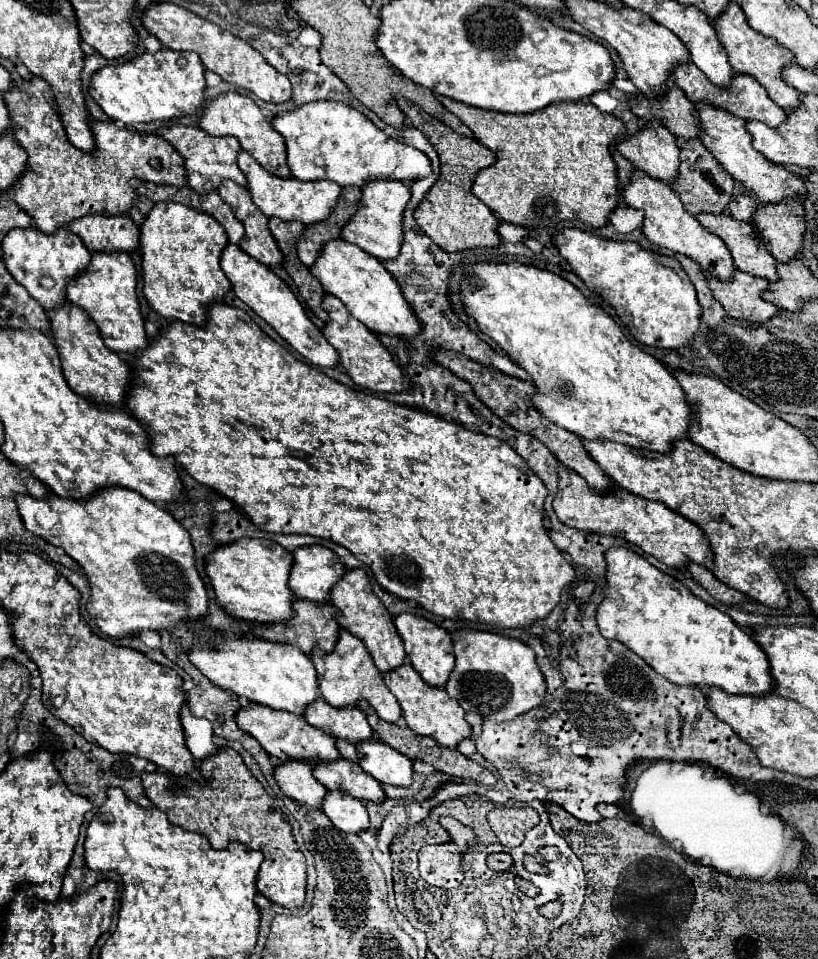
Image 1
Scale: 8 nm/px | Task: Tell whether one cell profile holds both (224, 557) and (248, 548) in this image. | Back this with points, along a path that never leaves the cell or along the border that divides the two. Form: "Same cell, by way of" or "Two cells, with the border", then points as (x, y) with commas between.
Same cell, by way of (243, 555), (252, 553)

